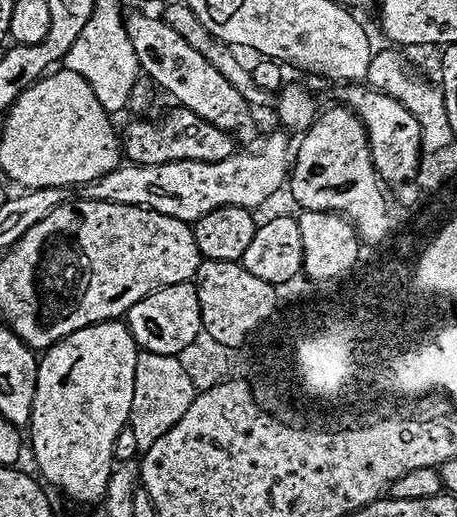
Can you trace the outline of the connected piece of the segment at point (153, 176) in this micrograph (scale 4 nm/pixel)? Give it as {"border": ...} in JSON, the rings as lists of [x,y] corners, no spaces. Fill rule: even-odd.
{"border":[[[284,129],[277,130],[267,137],[260,153],[233,152],[226,159],[216,162],[180,160],[150,166],[119,165],[110,172],[104,173],[98,180],[90,181],[81,186],[78,193],[83,200],[142,206],[145,209],[156,210],[160,214],[170,215],[171,218],[178,218],[189,223],[194,223],[202,215],[221,206],[256,209],[256,206],[268,200],[281,186],[282,188],[285,186],[289,170],[299,149],[299,136],[290,134]]]}

